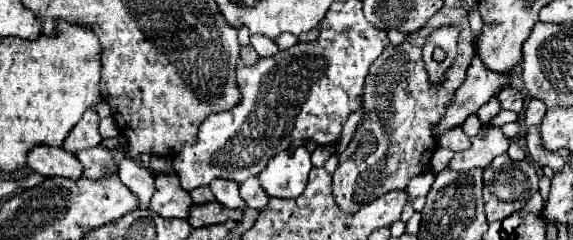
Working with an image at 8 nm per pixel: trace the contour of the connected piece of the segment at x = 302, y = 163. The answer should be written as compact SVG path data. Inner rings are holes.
M298 146L276 154L258 174L258 180L268 196L296 198L304 192L310 170L310 152L306 150L306 146Z

